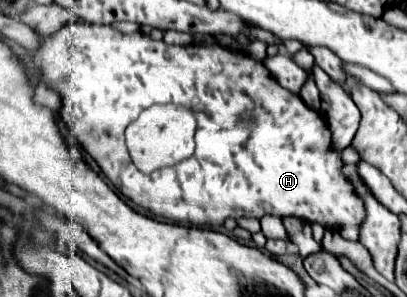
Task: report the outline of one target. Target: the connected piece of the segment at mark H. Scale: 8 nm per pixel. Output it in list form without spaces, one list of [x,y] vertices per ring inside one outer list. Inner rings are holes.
[[[71,22],[65,28],[61,28],[57,34],[51,36],[43,36],[41,46],[35,52],[29,52],[31,56],[35,56],[35,68],[39,74],[39,80],[53,86],[55,90],[61,92],[63,96],[63,108],[61,108],[61,116],[65,120],[65,124],[69,126],[69,130],[77,136],[79,144],[97,160],[97,164],[101,166],[103,174],[117,186],[119,192],[123,192],[125,196],[129,196],[135,204],[139,204],[141,208],[149,208],[152,216],[160,221],[177,222],[177,224],[221,224],[225,218],[239,218],[239,216],[255,216],[261,218],[263,214],[275,214],[275,216],[297,216],[303,218],[307,222],[319,222],[325,228],[333,228],[337,230],[343,238],[347,240],[357,240],[359,234],[359,224],[365,218],[365,210],[363,210],[363,202],[361,198],[353,192],[353,186],[341,176],[341,156],[339,150],[331,152],[331,132],[325,124],[325,120],[319,116],[319,112],[311,110],[301,98],[299,94],[293,94],[285,88],[281,88],[269,74],[267,68],[261,62],[255,62],[253,58],[249,58],[243,52],[231,52],[227,48],[221,48],[219,44],[215,46],[199,46],[199,44],[189,44],[189,46],[167,46],[161,40],[155,42],[149,36],[135,32],[135,34],[119,34],[117,30],[109,28],[109,26],[95,26],[95,24],[79,24],[79,22]],[[165,104],[173,104],[173,106],[186,107],[193,110],[195,118],[197,118],[197,134],[195,134],[195,142],[197,142],[197,152],[199,158],[195,158],[195,154],[191,158],[187,158],[185,162],[179,162],[179,166],[169,166],[169,168],[161,168],[155,170],[153,174],[143,174],[137,170],[137,166],[133,166],[127,146],[125,146],[125,128],[145,110],[151,106],[165,106]]]

